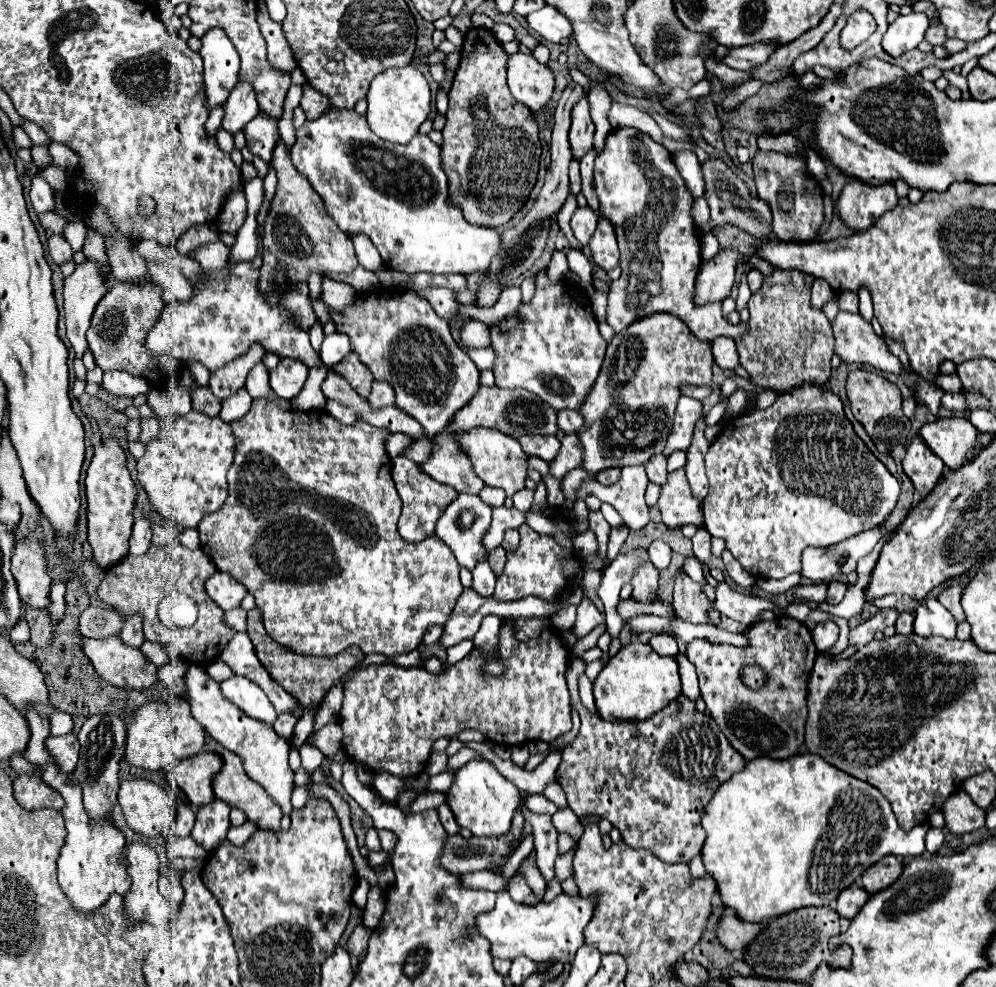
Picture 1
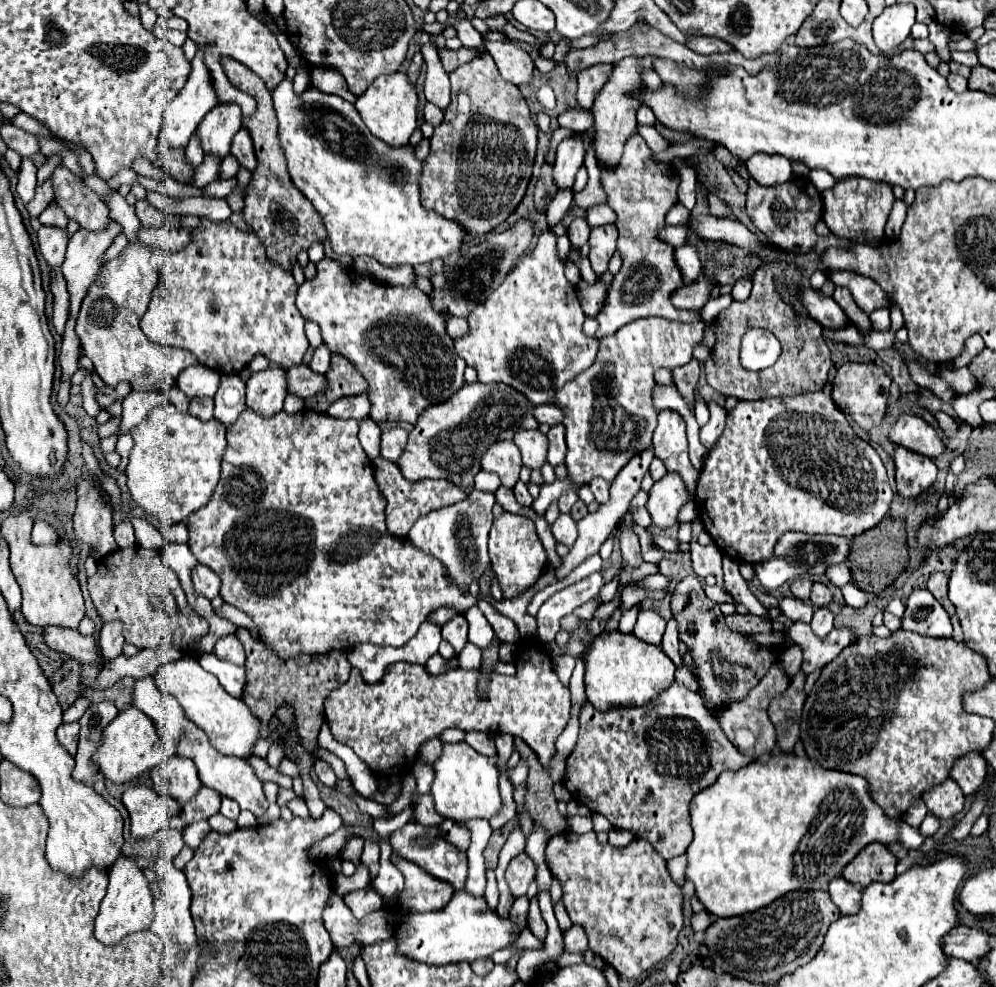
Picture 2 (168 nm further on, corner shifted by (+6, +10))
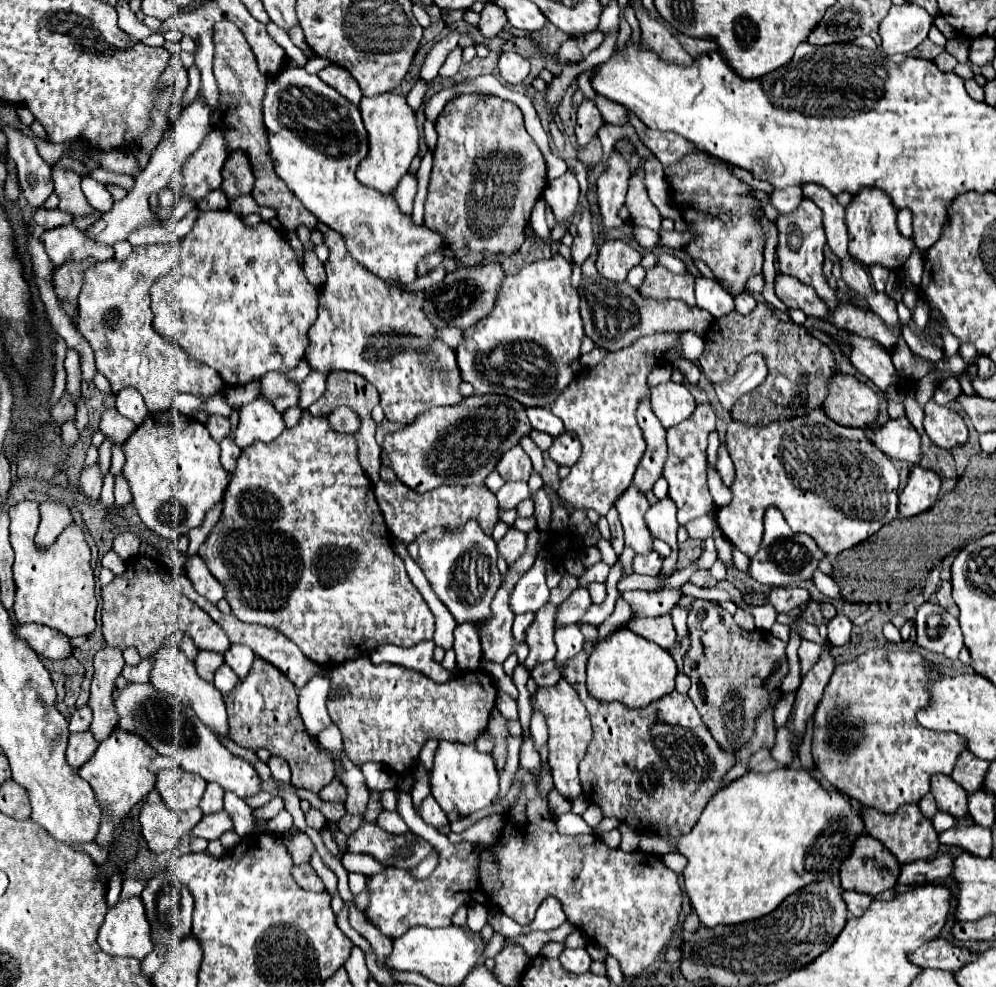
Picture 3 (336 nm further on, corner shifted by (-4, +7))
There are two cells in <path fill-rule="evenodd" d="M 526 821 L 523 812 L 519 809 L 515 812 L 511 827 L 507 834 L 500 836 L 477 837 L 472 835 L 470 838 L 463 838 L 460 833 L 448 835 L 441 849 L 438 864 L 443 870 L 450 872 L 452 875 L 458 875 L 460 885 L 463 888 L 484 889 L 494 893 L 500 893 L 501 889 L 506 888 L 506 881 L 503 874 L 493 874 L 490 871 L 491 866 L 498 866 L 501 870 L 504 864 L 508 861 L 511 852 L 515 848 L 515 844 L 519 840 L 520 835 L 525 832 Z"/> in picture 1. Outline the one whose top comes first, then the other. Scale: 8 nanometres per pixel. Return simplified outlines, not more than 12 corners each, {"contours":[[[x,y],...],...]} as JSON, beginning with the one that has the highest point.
{"contours":[[[523,812],[505,835],[448,835],[438,864],[458,876],[501,870],[520,835]],[[490,869],[459,876],[463,888],[500,893],[506,888],[503,874]]]}

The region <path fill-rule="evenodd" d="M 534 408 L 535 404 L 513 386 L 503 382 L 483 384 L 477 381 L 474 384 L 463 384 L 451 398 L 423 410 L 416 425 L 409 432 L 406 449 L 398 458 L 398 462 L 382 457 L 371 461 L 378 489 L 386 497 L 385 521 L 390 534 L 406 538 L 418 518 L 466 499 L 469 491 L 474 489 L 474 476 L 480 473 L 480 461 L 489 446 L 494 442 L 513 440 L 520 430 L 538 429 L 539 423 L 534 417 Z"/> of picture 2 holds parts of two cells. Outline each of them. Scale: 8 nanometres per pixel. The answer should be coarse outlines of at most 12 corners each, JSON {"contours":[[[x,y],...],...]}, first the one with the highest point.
{"contours":[[[503,382],[465,383],[423,410],[398,467],[407,481],[474,489],[494,442],[538,429]],[[371,461],[386,527],[406,538],[418,518],[469,494],[445,479],[407,481],[397,462]]]}

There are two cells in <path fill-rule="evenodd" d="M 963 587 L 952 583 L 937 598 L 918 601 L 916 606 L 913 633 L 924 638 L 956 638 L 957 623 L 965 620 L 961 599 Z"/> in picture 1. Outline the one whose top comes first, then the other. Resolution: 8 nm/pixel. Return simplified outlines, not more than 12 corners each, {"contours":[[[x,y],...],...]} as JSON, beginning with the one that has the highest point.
{"contours":[[[952,583],[938,596],[957,623],[965,620],[961,599],[963,587]],[[937,598],[918,601],[913,633],[956,638],[957,621]]]}

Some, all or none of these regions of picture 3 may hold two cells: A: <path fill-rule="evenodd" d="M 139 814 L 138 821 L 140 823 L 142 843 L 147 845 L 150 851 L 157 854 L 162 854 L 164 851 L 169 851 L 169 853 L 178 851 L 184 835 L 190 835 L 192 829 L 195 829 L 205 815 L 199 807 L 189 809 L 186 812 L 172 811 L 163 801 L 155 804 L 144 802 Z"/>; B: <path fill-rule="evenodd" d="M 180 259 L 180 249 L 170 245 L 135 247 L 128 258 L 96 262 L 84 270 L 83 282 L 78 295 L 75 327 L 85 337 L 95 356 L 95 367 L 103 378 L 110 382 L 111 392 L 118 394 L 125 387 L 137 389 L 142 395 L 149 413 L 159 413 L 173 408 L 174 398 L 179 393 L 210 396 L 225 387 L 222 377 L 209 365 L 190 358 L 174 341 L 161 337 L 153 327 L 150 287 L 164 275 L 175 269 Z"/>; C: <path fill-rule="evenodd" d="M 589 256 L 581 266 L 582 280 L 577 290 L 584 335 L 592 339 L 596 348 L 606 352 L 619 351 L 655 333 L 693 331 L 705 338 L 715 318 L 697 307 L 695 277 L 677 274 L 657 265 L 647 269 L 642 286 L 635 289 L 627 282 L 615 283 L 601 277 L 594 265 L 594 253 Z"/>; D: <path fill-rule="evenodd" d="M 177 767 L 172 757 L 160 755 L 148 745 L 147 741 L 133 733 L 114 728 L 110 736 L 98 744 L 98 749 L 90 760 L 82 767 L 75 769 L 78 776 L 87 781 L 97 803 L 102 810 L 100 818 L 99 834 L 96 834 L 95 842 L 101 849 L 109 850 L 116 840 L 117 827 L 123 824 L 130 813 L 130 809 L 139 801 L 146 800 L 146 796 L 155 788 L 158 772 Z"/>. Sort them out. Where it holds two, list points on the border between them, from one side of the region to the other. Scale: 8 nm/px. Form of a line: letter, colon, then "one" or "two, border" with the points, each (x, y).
A: one
B: one
C: two, border (639, 289), (648, 297), (674, 298), (682, 300), (690, 307), (696, 306)
D: one

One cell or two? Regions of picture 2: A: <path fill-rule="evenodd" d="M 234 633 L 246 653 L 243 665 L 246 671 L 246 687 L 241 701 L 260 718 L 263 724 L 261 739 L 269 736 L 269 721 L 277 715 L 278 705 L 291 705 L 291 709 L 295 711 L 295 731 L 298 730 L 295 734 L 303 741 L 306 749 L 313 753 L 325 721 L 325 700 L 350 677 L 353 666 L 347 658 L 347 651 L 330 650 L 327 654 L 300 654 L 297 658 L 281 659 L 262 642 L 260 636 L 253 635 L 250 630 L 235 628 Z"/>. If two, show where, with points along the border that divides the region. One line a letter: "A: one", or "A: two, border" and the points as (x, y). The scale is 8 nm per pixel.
A: one

